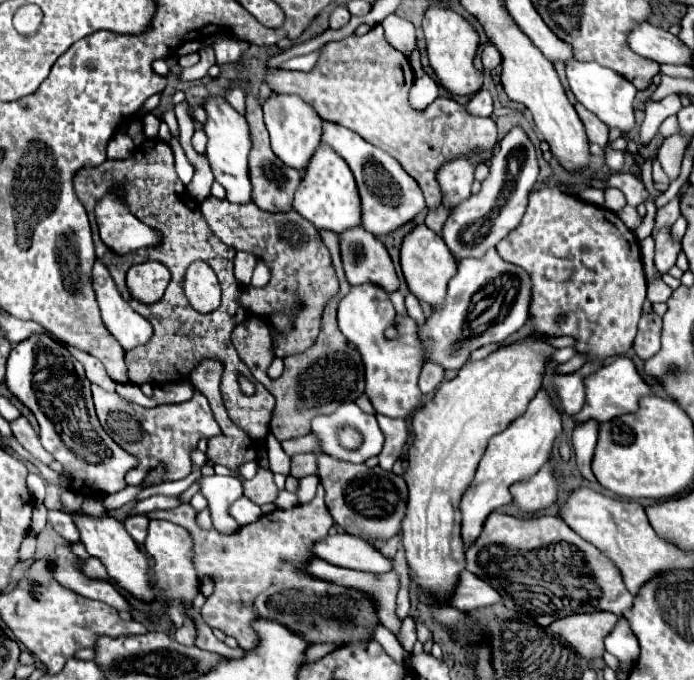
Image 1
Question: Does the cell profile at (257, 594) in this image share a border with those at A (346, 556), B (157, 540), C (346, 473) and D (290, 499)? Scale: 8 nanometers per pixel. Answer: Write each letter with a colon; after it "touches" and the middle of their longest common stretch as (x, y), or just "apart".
A: touches (316, 541)
B: touches (190, 538)
C: touches (324, 502)
D: touches (287, 508)

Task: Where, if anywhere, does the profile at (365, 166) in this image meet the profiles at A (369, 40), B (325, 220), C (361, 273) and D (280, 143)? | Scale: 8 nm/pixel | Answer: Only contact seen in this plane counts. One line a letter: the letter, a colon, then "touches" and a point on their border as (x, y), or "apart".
A: touches (384, 152)
B: touches (352, 176)
C: touches (368, 231)
D: touches (322, 131)

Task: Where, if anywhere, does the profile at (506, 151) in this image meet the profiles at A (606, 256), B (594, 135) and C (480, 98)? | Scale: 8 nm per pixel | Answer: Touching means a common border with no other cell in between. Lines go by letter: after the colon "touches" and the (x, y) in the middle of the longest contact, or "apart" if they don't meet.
A: touches (521, 218)
B: apart
C: apart

